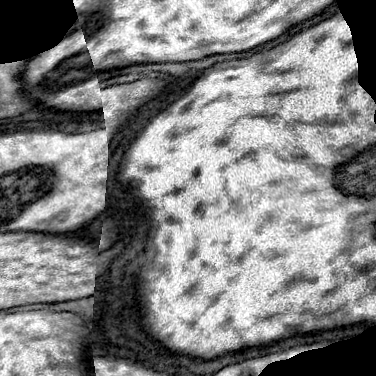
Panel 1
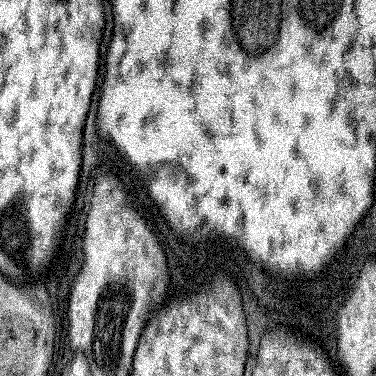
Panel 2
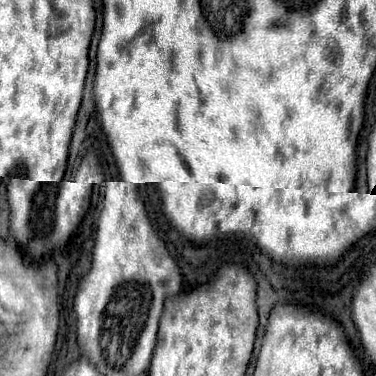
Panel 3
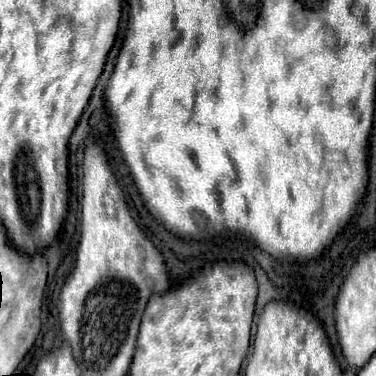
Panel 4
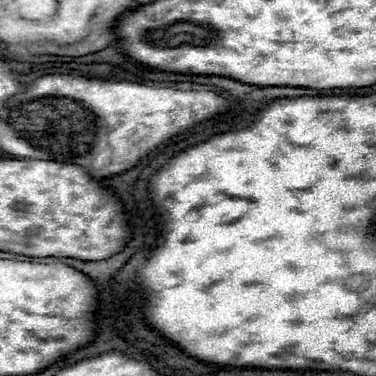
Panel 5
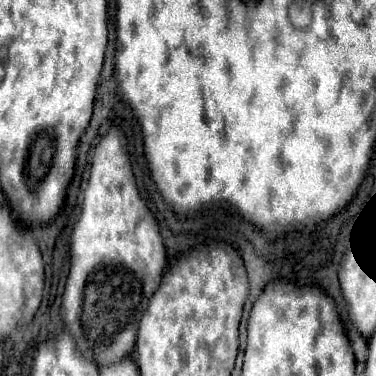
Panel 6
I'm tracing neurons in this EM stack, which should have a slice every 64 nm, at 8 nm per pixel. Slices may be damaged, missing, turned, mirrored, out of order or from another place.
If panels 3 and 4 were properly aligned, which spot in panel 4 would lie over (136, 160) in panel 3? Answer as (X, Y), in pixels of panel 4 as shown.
(149, 167)

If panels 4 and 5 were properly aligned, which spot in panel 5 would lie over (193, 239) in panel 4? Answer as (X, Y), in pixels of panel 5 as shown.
(142, 192)

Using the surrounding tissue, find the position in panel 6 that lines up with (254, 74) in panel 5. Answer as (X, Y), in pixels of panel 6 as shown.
(83, 109)

